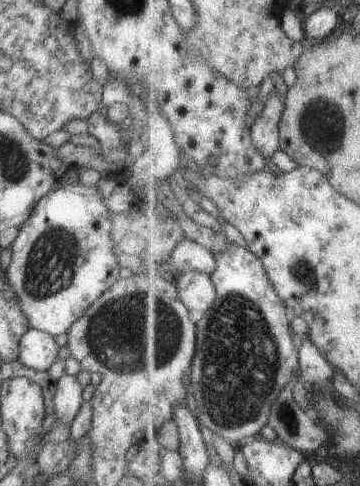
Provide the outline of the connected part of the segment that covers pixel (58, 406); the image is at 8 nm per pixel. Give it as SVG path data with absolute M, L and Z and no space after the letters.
M64 374L56 381L54 398L52 398L52 410L56 416L54 424L70 426L82 403L81 387L78 380L75 376Z

